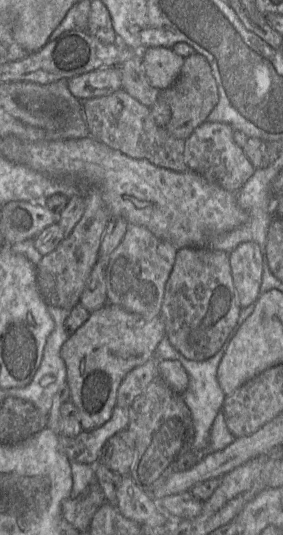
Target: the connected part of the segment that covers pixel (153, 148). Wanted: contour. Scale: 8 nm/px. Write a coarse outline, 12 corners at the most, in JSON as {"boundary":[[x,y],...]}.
{"boundary":[[123,89],[82,102],[91,137],[185,172],[185,140]]}

